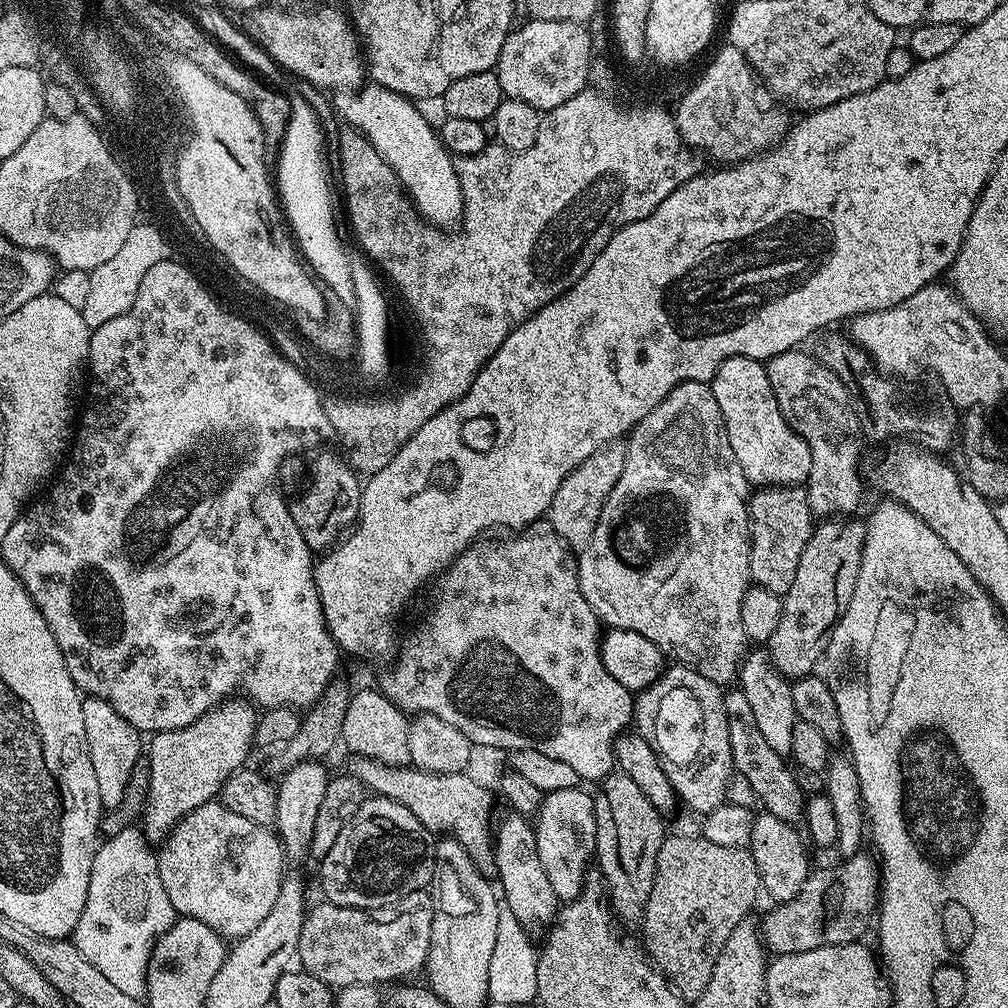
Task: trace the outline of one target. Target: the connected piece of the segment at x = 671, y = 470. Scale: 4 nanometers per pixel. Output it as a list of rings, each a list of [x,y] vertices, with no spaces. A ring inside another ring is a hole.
[[[682,382],[642,418],[626,437],[624,448],[624,465],[622,478],[610,490],[606,502],[602,506],[602,514],[594,526],[594,534],[590,542],[579,553],[576,561],[576,573],[582,594],[597,616],[608,628],[634,630],[634,634],[642,634],[642,638],[650,638],[654,646],[664,653],[669,661],[693,668],[702,678],[710,678],[710,682],[721,686],[737,679],[740,662],[746,655],[746,637],[742,630],[742,598],[748,592],[752,575],[750,574],[750,525],[748,522],[748,501],[750,485],[742,474],[742,466],[738,466],[738,458],[734,458],[734,450],[730,450],[730,442],[726,434],[726,426],[722,418],[722,410],[718,410],[718,402],[714,398],[711,387],[705,382]]]

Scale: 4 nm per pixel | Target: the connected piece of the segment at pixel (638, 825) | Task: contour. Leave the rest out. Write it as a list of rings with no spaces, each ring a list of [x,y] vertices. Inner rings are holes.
[[[606,776],[602,787],[604,793],[598,796],[600,805],[596,813],[597,845],[594,860],[597,865],[600,863],[598,872],[606,885],[606,895],[617,921],[624,926],[639,925],[654,886],[658,850],[662,850],[662,842],[666,839],[665,817],[628,776]]]

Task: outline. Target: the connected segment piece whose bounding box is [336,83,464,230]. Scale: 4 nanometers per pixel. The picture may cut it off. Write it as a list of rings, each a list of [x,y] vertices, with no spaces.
[[[374,83],[355,90],[341,91],[337,96],[340,97],[336,100],[336,108],[344,115],[343,123],[355,128],[372,143],[378,155],[394,170],[394,174],[400,180],[400,185],[408,193],[412,203],[416,205],[417,212],[438,229],[455,229],[464,214],[464,199],[458,182],[454,157],[440,141],[437,129],[431,128],[427,118],[415,108],[417,105],[409,97],[399,96],[397,92],[391,92],[381,84]]]

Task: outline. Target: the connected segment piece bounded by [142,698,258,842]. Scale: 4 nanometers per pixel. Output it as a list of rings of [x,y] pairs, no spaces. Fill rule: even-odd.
[[[229,698],[223,704],[212,708],[202,718],[198,718],[190,726],[182,726],[178,730],[157,732],[151,737],[152,745],[147,745],[146,755],[150,762],[150,790],[148,802],[142,813],[142,831],[149,841],[163,841],[167,833],[182,817],[198,806],[211,804],[219,797],[226,778],[241,771],[254,749],[256,738],[256,722],[258,712],[247,699]]]

